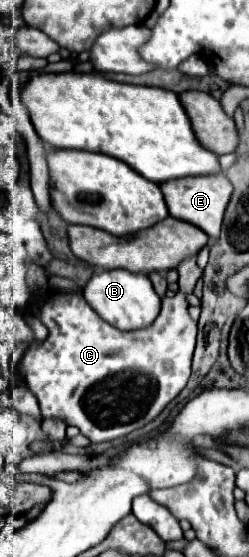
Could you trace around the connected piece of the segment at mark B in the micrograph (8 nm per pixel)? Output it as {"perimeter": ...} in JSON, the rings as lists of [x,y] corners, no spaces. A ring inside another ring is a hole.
{"perimeter":[[[104,270],[94,272],[82,290],[86,302],[102,316],[108,324],[120,330],[136,330],[152,324],[160,312],[160,296],[154,292],[152,282],[146,274],[132,274],[128,270]]]}

